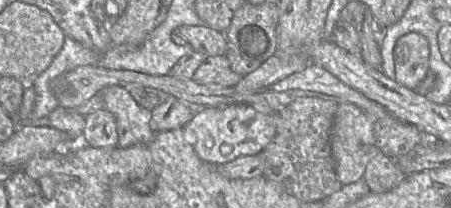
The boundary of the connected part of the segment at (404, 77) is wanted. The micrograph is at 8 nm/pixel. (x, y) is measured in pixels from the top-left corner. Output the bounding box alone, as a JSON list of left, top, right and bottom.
[394,32,429,89]

